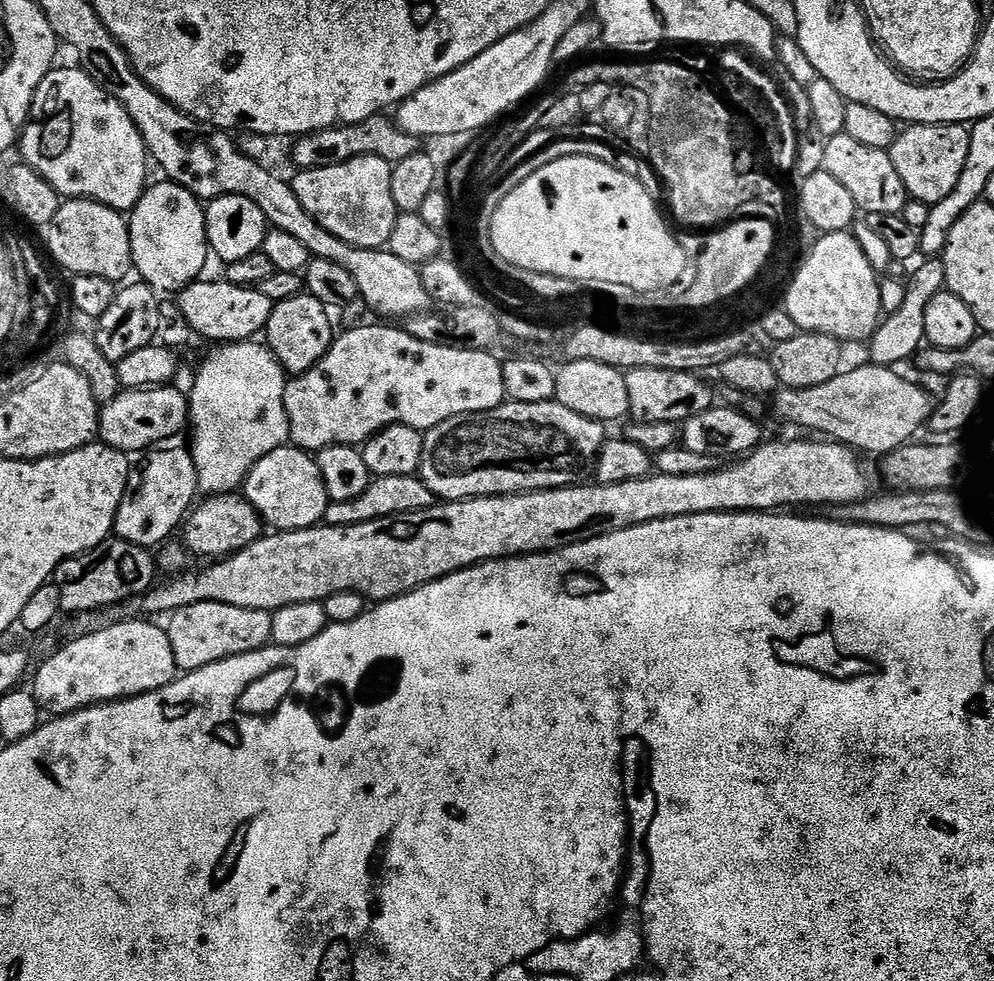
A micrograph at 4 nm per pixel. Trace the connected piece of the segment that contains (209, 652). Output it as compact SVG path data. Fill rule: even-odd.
M194 602L194 606L182 606L182 610L171 613L167 620L170 650L174 650L174 662L181 673L202 670L202 666L272 644L272 613L262 610L230 606L226 602Z

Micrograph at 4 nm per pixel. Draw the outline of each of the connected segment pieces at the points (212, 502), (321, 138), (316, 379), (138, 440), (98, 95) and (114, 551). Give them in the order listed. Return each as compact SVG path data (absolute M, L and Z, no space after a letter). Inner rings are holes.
M239 491L221 492L209 495L204 501L197 503L187 513L182 524L184 532L183 547L196 556L212 556L208 558L227 558L233 552L241 552L262 535L262 521L256 508Z
M381 114L371 116L357 124L340 124L337 128L327 128L317 132L307 132L305 136L295 137L292 152L292 163L300 170L314 170L326 166L338 166L342 162L350 162L356 156L377 156L387 160L389 164L397 164L402 158L410 158L410 154L418 151L417 137L406 134L397 126L395 119Z
M372 324L369 328L365 326L352 326L335 337L330 346L330 350L318 363L309 370L303 372L300 376L292 376L284 385L284 405L286 406L286 418L288 419L288 435L291 443L297 448L304 449L309 454L315 454L339 444L351 444L353 446L362 446L372 436L377 436L384 428L389 428L391 424L405 424L411 428L417 428L418 431L425 433L428 429L446 422L446 418L455 416L464 416L474 414L475 412L485 412L494 410L499 404L505 403L504 395L504 365L501 357L492 355L491 351L482 348L456 348L454 345L442 346L434 342L422 342L414 338L410 333L404 331L403 327L383 328L380 324Z
M176 386L124 390L100 410L99 439L119 452L147 453L153 446L168 442L171 436L185 431L190 420L190 400L176 389ZM159 440L164 440L160 441Z
M61 66L53 67L52 71L46 74L46 78L40 84L38 90L32 99L32 110L30 119L24 125L18 137L18 152L22 155L23 163L29 164L42 178L46 178L46 182L50 182L50 186L54 186L54 190L60 193L64 198L75 198L77 200L96 200L100 204L110 206L116 212L128 214L135 207L136 203L140 200L145 189L150 184L148 179L148 164L150 168L150 157L148 148L144 144L142 134L138 130L138 126L134 126L134 122L130 118L130 114L126 114L126 110L122 106L122 102L118 102L114 97L108 93L107 87L95 75L83 72L80 68L60 68Z
M109 538L88 552L63 560L54 573L54 583L60 595L61 613L94 614L99 610L111 609L111 604L120 606L133 598L143 596L157 579L156 564L152 561L151 554L153 553L147 548Z

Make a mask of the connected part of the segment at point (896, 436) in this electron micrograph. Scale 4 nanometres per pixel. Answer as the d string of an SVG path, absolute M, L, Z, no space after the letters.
M864 362L861 368L841 371L822 386L781 387L774 396L776 412L781 421L798 424L807 431L809 428L812 434L827 434L835 443L847 444L857 453L887 454L909 443L915 437L912 435L925 427L930 412L927 394L896 372L888 366Z

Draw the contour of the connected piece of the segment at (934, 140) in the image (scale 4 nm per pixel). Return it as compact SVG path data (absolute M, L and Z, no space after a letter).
M914 124L905 127L890 149L894 170L898 170L898 178L902 178L909 197L929 206L942 202L942 198L954 190L969 152L970 131L962 124Z

